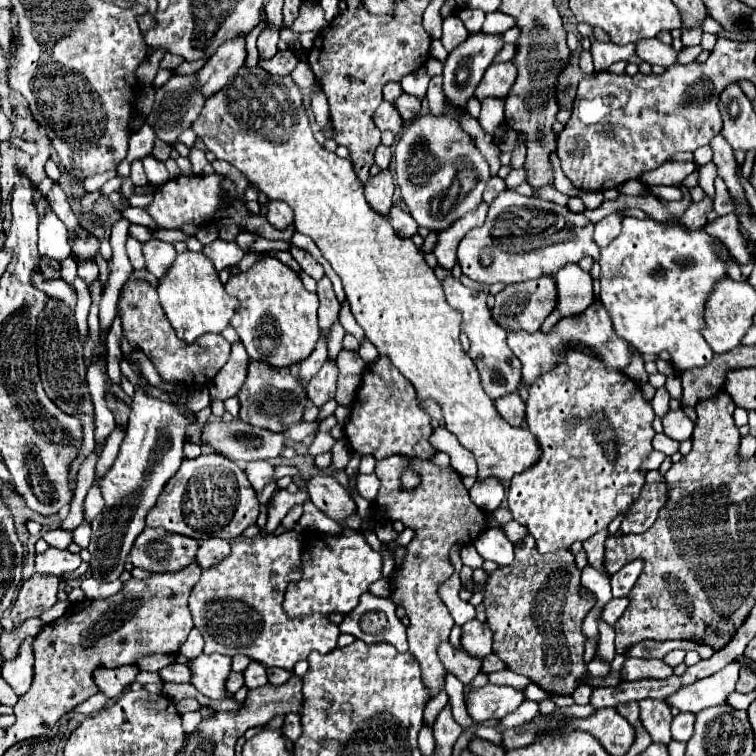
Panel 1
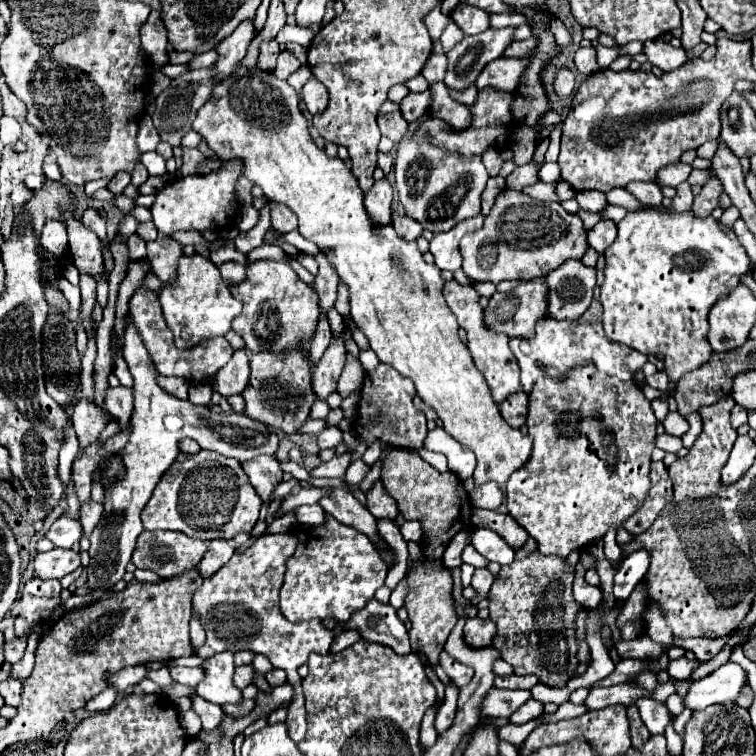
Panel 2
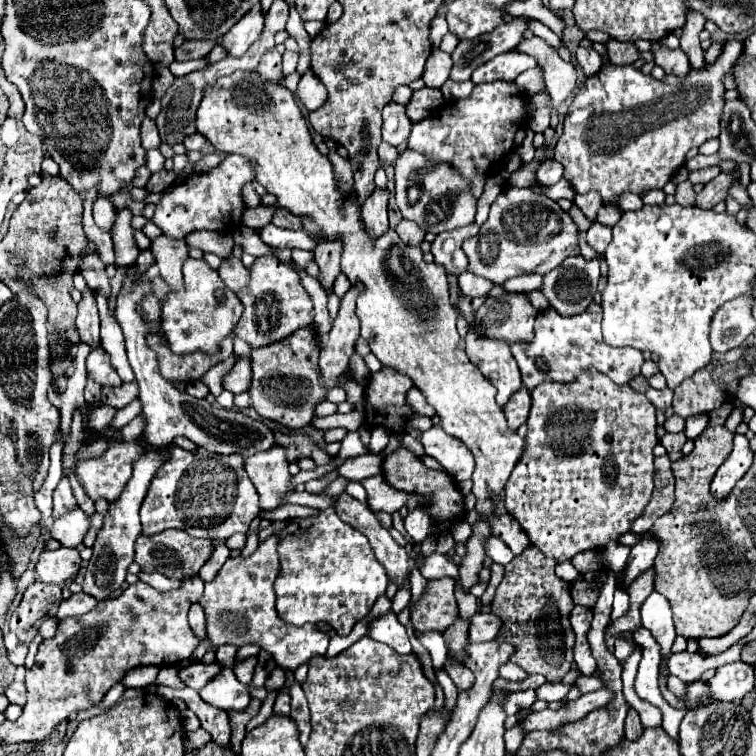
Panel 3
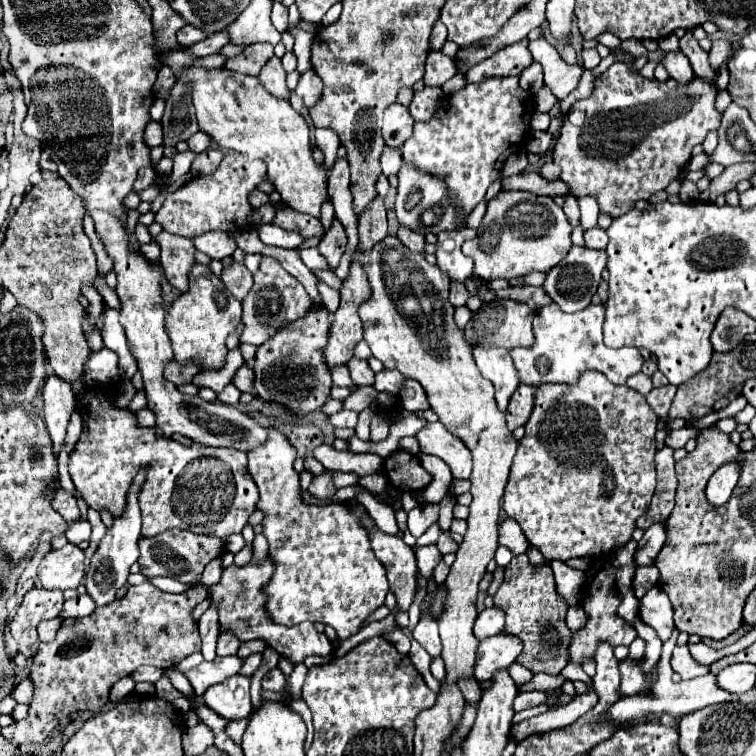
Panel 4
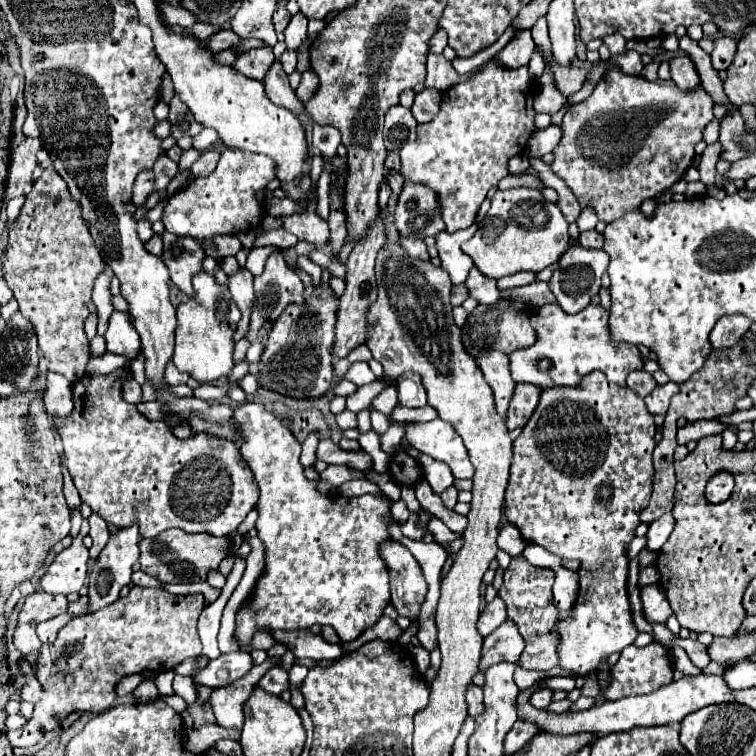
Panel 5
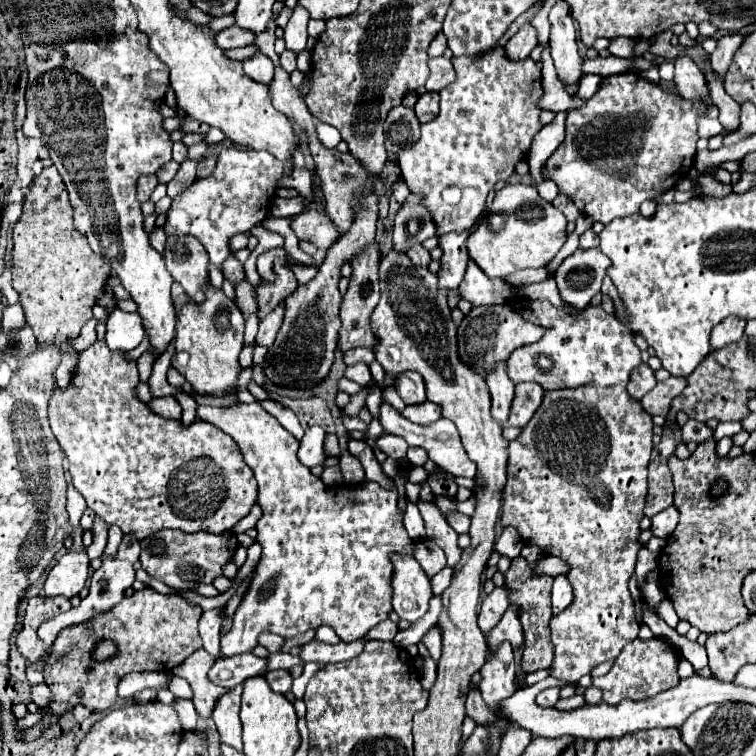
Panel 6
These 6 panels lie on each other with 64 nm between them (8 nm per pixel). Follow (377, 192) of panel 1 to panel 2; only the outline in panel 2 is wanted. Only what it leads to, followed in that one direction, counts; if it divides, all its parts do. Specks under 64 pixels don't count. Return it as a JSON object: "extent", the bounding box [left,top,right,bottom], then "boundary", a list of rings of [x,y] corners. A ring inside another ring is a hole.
{"extent":[364,178,392,226],"boundary":[[[382,178],[382,180],[374,182],[370,192],[366,192],[364,204],[366,204],[368,214],[372,216],[372,220],[378,226],[386,226],[390,222],[390,216],[392,216],[392,210],[390,210],[392,186],[390,186],[388,178]]]}

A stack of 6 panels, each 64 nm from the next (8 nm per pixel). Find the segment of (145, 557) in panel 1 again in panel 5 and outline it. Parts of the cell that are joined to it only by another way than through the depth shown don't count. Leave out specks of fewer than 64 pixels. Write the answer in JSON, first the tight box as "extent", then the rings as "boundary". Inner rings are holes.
{"extent":[140,530,230,582],"boundary":[[[166,530],[156,538],[140,540],[140,566],[142,572],[154,576],[160,582],[204,582],[208,570],[216,570],[218,564],[228,556],[230,540],[226,536],[216,538],[210,534],[188,534],[182,530]]]}

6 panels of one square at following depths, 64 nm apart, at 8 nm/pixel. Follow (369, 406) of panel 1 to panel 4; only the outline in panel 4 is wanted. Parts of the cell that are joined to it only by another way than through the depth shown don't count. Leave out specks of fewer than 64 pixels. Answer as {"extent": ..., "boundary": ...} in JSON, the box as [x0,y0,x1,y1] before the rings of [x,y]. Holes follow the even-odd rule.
{"extent":[374,370,404,396],"boundary":[[[382,370],[376,374],[376,382],[374,382],[374,388],[378,392],[388,392],[392,396],[398,396],[400,388],[404,386],[404,376],[398,374],[398,372],[390,372],[390,370]]]}

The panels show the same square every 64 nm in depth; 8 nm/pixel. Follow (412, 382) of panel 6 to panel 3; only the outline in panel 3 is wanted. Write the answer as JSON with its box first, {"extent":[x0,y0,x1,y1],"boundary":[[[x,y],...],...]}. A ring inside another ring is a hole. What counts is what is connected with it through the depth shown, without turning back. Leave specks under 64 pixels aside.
{"extent":[408,388,436,418],"boundary":[[[412,388],[410,392],[408,392],[408,402],[410,402],[410,406],[418,412],[418,414],[424,414],[424,416],[428,416],[428,418],[432,418],[436,412],[426,404],[426,400],[424,400],[424,396],[418,392],[418,388]]]}

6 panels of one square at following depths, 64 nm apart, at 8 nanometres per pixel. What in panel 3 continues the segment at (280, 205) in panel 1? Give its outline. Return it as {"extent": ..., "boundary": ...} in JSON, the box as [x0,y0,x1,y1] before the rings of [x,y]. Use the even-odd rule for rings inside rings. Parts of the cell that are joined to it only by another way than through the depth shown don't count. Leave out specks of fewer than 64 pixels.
{"extent":[272,206,302,230],"boundary":[[[280,206],[274,210],[272,224],[274,224],[274,226],[278,226],[278,228],[288,228],[288,230],[302,230],[302,218],[294,216],[290,210],[286,210],[286,208],[280,208]]]}

